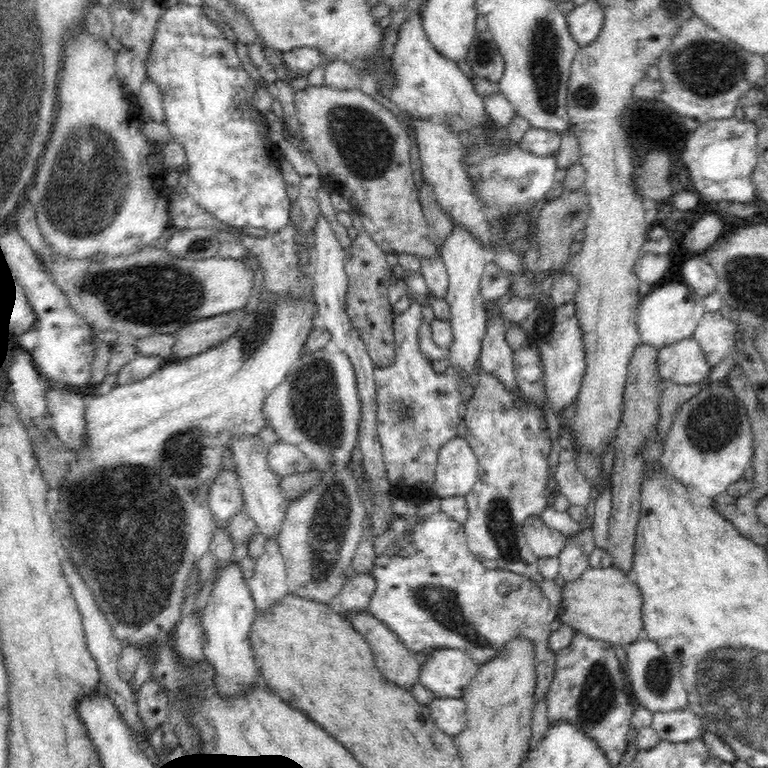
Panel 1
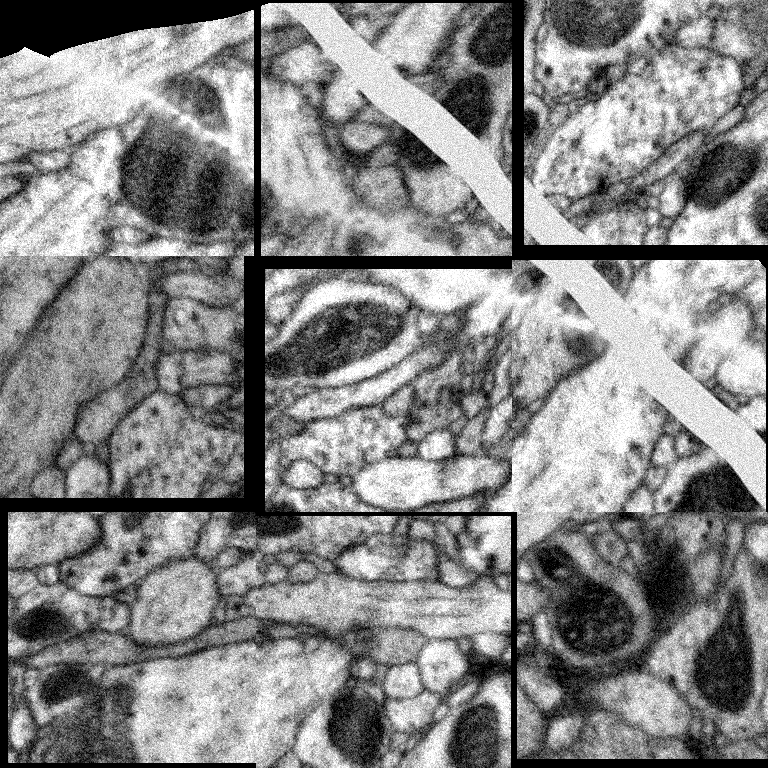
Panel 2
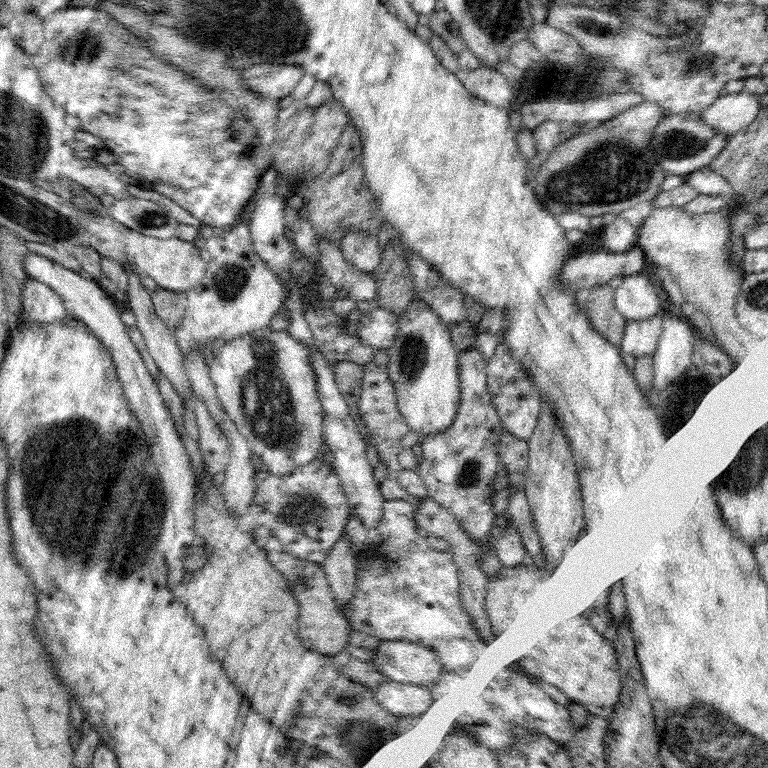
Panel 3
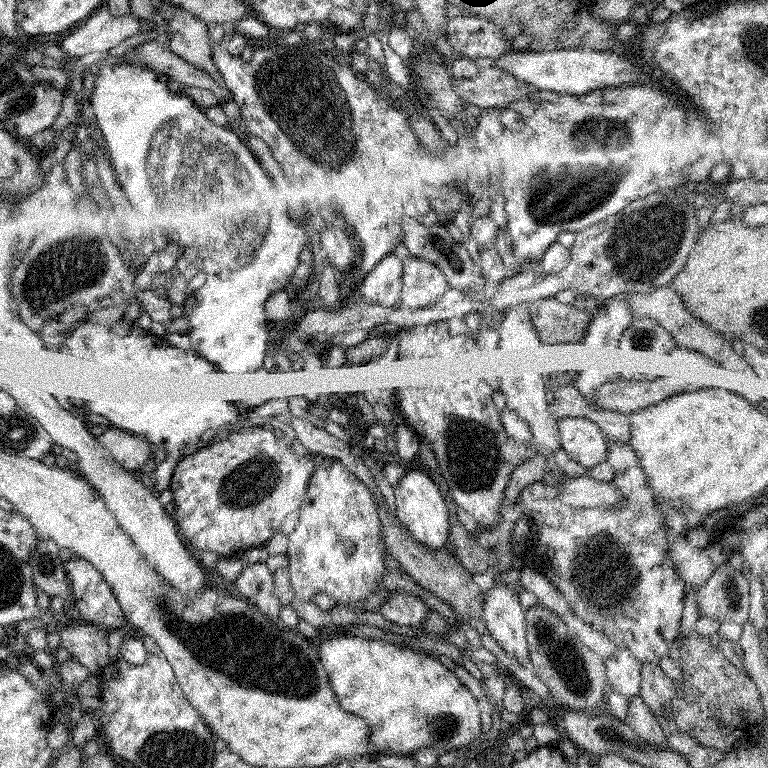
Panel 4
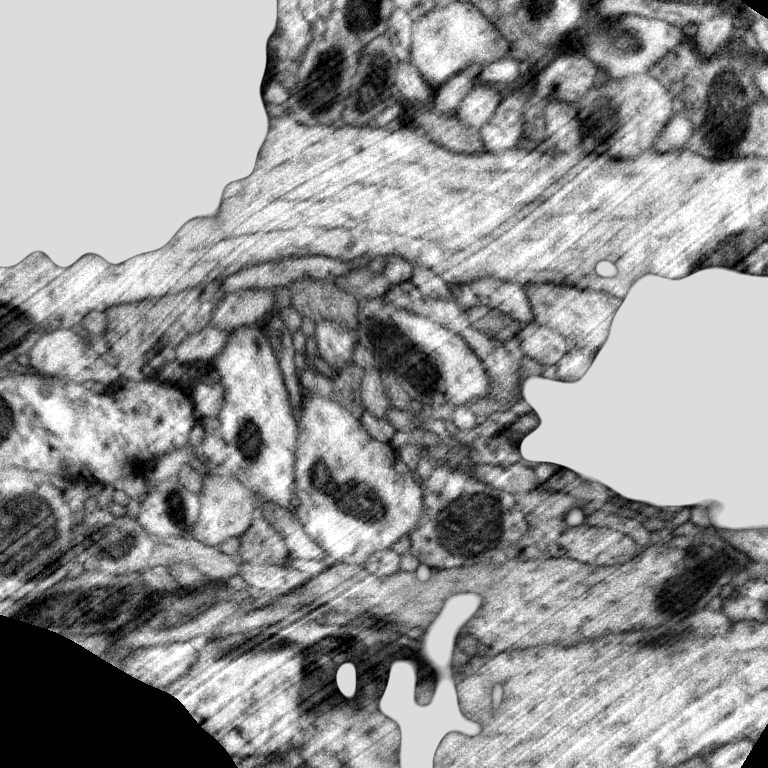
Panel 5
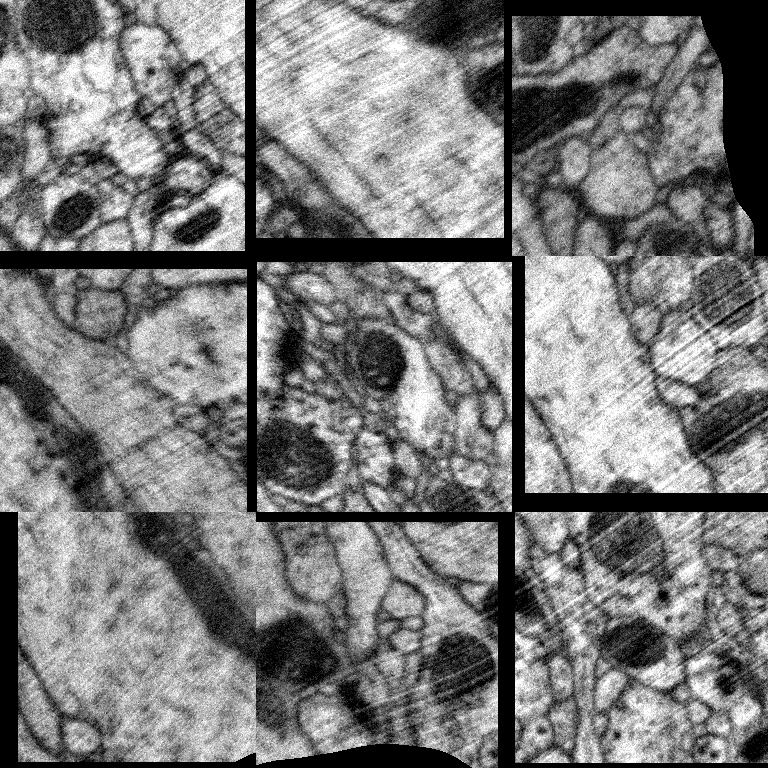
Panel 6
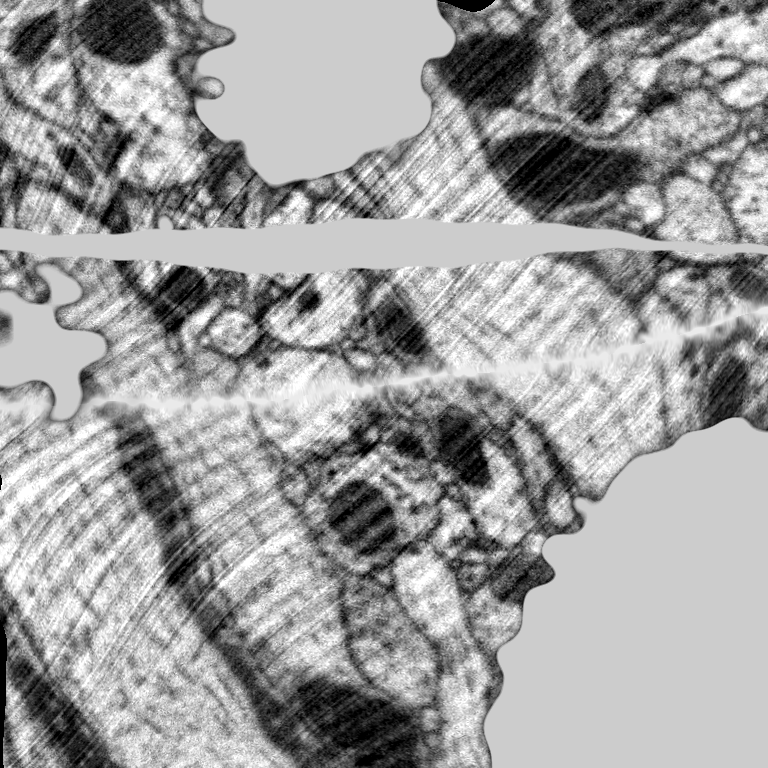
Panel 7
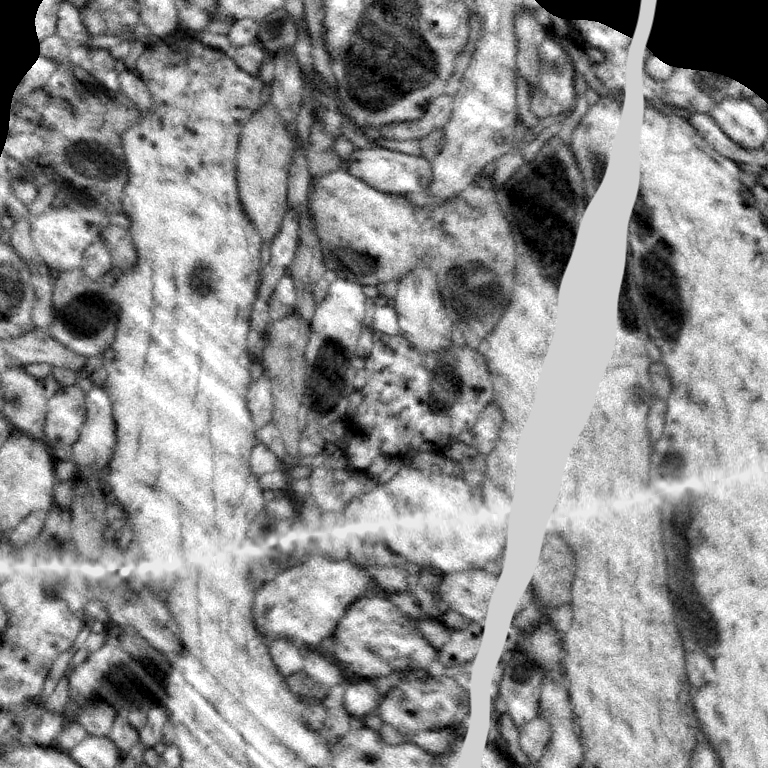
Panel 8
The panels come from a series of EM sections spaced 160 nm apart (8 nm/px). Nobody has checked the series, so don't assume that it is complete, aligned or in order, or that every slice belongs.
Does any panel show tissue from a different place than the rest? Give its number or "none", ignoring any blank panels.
4

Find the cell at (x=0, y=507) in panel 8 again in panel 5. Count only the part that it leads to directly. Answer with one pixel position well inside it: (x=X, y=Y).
(x=441, y=44)

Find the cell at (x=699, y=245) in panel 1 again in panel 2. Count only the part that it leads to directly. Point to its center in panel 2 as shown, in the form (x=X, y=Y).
(x=544, y=693)

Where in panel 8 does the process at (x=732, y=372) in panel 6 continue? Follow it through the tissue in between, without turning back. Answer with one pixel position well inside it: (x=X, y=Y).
(x=82, y=129)

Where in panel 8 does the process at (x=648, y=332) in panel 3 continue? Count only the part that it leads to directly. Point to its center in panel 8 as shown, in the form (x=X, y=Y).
(x=94, y=446)

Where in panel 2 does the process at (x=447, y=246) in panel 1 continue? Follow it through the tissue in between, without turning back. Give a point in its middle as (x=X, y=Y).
(x=408, y=484)

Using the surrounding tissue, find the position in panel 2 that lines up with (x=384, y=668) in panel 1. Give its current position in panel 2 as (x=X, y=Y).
(x=81, y=414)

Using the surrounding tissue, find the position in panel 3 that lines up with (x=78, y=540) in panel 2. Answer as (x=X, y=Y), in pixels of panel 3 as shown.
(x=487, y=723)

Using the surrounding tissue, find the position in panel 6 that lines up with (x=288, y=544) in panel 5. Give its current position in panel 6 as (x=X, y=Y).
(x=115, y=330)

